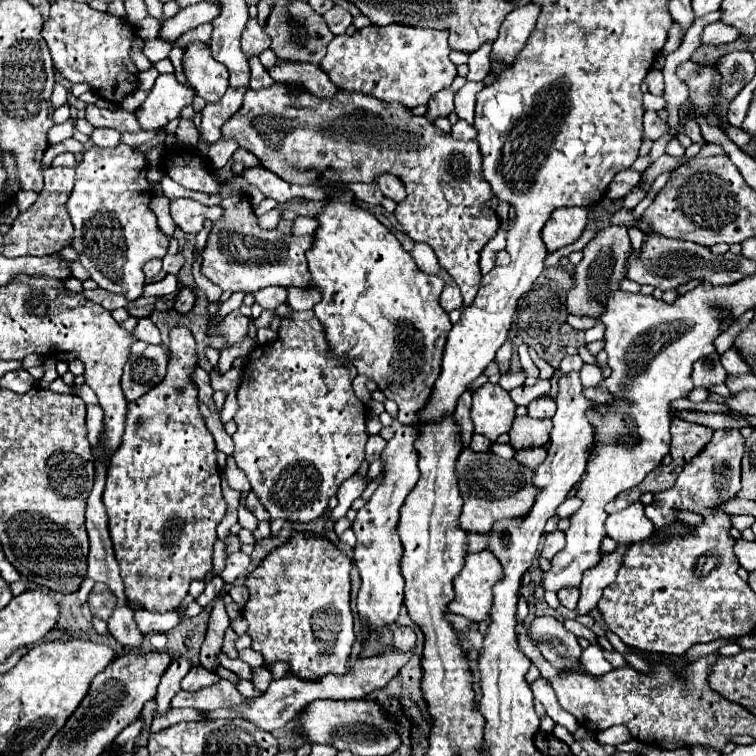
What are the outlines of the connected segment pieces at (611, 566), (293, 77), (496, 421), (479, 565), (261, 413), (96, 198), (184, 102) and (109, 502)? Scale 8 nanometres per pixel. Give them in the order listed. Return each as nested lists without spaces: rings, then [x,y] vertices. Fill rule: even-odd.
[[[621,543],[613,553],[603,555],[601,563],[595,565],[591,571],[583,573],[583,581],[581,581],[581,599],[577,605],[577,613],[589,613],[593,607],[597,607],[597,601],[601,599],[603,589],[615,581],[617,571],[623,565],[625,553],[629,551],[631,545]]]
[[[277,61],[275,67],[269,69],[269,75],[277,83],[295,83],[307,87],[315,97],[319,99],[333,99],[339,93],[339,87],[331,83],[325,71],[319,69],[319,65],[313,63],[289,63],[289,61]]]
[[[485,383],[473,395],[471,405],[471,421],[475,425],[475,433],[485,435],[495,441],[499,435],[507,433],[515,419],[515,403],[499,385]]]
[[[491,551],[469,553],[461,573],[455,577],[455,599],[447,605],[447,609],[471,621],[487,619],[493,603],[491,587],[501,577],[501,563]]]
[[[293,311],[289,319],[281,321],[281,329],[279,329],[279,337],[277,341],[273,341],[271,345],[261,345],[257,347],[245,361],[243,367],[243,381],[241,387],[237,389],[237,399],[239,399],[239,411],[235,413],[235,423],[237,423],[237,431],[233,435],[235,441],[235,461],[237,465],[245,471],[249,483],[251,483],[251,491],[259,497],[261,505],[269,511],[271,519],[283,519],[283,521],[299,521],[299,523],[309,523],[317,517],[321,517],[327,511],[327,501],[337,493],[339,485],[343,481],[347,481],[351,475],[355,475],[355,471],[359,469],[359,465],[365,459],[365,443],[369,439],[367,431],[365,431],[365,405],[355,397],[351,381],[357,377],[357,369],[355,367],[347,367],[341,365],[339,359],[335,359],[333,355],[327,353],[327,341],[323,339],[323,325],[319,323],[319,319],[315,317],[313,311]]]
[[[121,143],[113,149],[91,147],[75,169],[75,187],[67,201],[67,213],[75,229],[71,247],[77,251],[79,263],[101,289],[123,293],[127,299],[141,297],[143,265],[151,259],[163,259],[169,247],[169,237],[159,229],[157,217],[149,207],[151,191],[147,191],[145,169],[145,155],[129,145]]]
[[[175,73],[159,75],[151,93],[141,105],[137,119],[145,131],[165,127],[169,121],[179,117],[183,107],[193,105],[193,97],[195,91],[189,85],[181,83]]]
[[[175,327],[171,331],[169,353],[171,359],[165,379],[153,387],[153,391],[129,403],[125,435],[119,451],[115,451],[111,459],[103,493],[103,503],[109,515],[109,533],[121,567],[121,579],[125,583],[125,597],[151,613],[175,611],[189,593],[189,585],[193,581],[203,581],[213,569],[213,545],[217,541],[215,529],[227,509],[221,493],[215,441],[201,419],[197,389],[191,381],[197,355],[193,335],[187,327]]]

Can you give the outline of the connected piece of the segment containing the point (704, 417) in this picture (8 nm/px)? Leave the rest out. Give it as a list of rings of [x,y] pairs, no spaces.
[[[690,410],[674,411],[672,413],[672,418],[677,416],[681,417],[681,419],[685,419],[686,421],[711,427],[713,430],[741,429],[742,427],[750,426],[749,423],[743,421],[742,419],[733,419],[727,417],[726,415],[716,413],[703,413]]]

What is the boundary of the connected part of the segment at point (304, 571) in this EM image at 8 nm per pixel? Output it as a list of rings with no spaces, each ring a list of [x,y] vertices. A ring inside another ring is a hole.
[[[297,533],[247,575],[249,601],[243,607],[243,617],[249,621],[247,635],[253,639],[251,649],[265,659],[263,667],[283,661],[289,665],[289,673],[303,681],[315,681],[327,673],[347,673],[355,641],[349,609],[351,565],[349,557],[329,539]]]

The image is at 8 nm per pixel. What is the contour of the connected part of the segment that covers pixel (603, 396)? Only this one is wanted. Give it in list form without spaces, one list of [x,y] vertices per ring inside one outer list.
[[[594,387],[584,388],[583,394],[587,399],[596,401],[597,404],[613,403],[615,401],[615,397],[608,391]]]

